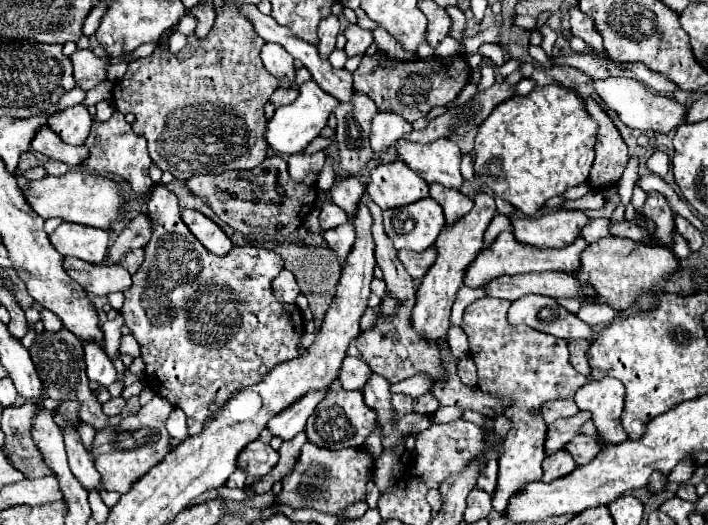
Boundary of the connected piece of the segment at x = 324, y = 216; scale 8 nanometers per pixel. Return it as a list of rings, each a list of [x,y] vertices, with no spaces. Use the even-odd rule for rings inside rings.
[[[332,200],[330,202],[322,202],[322,206],[320,206],[320,226],[322,226],[322,230],[340,226],[344,222],[348,222],[348,216],[340,206],[334,206]]]

